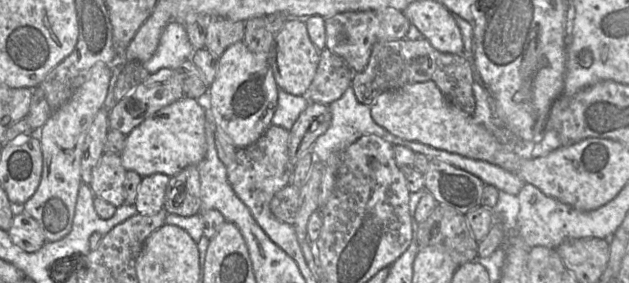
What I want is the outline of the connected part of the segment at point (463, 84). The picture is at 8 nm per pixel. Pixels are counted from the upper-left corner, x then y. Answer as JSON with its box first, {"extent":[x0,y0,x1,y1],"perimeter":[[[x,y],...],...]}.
{"extent":[352,38,476,115],"perimeter":[[[426,38],[379,41],[372,47],[369,62],[363,72],[354,73],[352,87],[357,100],[371,106],[383,92],[407,84],[434,81],[443,94],[469,115],[474,114],[476,100],[473,93],[474,67],[462,54],[443,53],[435,49]]]}

